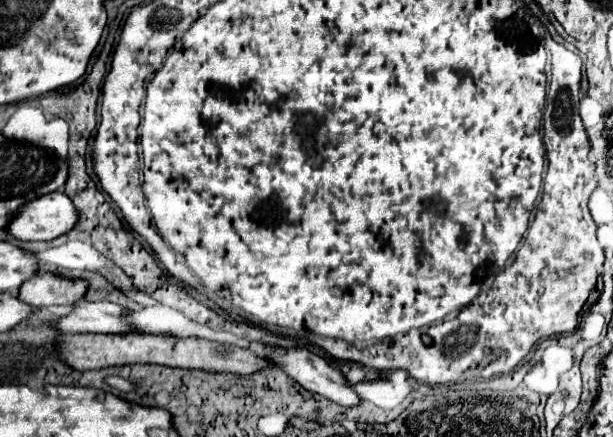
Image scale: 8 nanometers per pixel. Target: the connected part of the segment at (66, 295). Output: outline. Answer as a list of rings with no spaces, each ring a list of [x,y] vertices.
[[[34,273],[28,281],[20,285],[18,299],[30,307],[50,307],[50,305],[72,305],[82,299],[88,291],[84,279],[68,279],[52,273]]]

